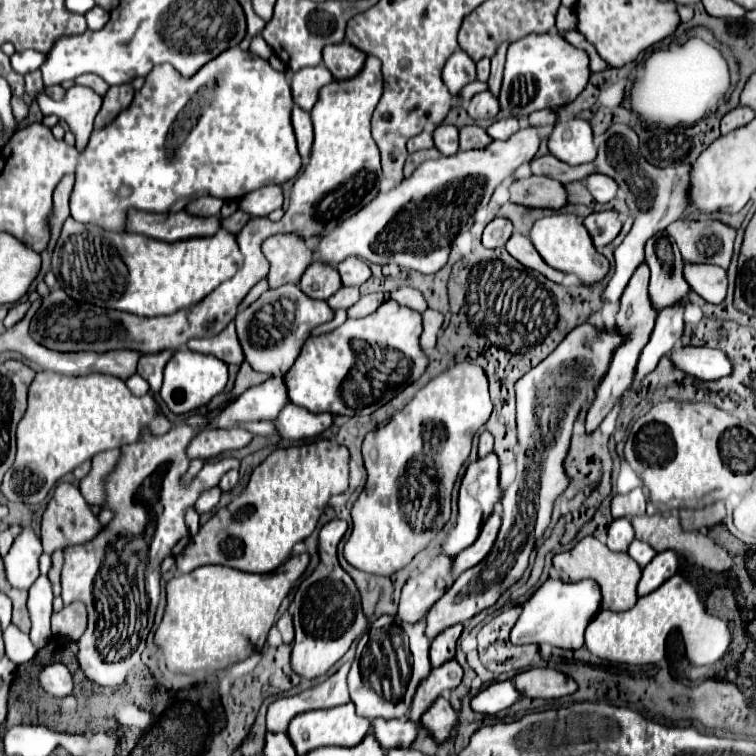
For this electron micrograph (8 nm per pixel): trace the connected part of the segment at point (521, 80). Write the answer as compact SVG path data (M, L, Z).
M553 29L547 33L529 33L507 49L505 75L499 95L501 117L523 117L539 109L555 109L571 103L589 81L589 55L569 45Z

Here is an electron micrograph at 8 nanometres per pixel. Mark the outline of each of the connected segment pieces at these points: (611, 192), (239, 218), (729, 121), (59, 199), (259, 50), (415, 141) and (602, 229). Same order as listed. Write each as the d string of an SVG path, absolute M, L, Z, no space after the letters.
M591 173L583 179L583 185L589 189L589 193L595 197L595 201L599 203L607 203L615 197L617 193L617 185L611 177L601 175L601 173Z
M239 209L239 211L235 211L231 217L221 219L221 227L227 229L227 231L231 231L231 233L239 233L249 219L251 219L251 215L249 215L249 213L245 215L245 213Z
M739 105L739 107L735 107L735 109L731 109L729 113L723 115L723 119L721 119L721 133L725 135L725 133L729 133L729 131L733 131L737 127L743 127L753 117L755 117L755 111L751 107Z
M65 175L61 179L61 183L57 185L55 193L53 193L55 211L53 211L53 217L51 217L51 243L49 243L49 253L55 247L55 241L57 241L59 231L61 231L63 221L69 217L69 197L71 197L71 191L73 191L73 183L75 183L75 175Z
M261 35L251 37L251 47L249 47L249 51L255 53L255 55L259 55L259 57L263 57L263 59L269 59L271 53L273 53L271 47L265 43L265 39L263 39Z
M427 131L415 135L415 137L409 139L409 143L407 143L409 153L415 153L415 151L419 151L419 149L431 149L431 147L433 147L433 137L431 137L431 133L427 133Z
M599 211L591 213L583 219L583 225L587 227L595 247L601 251L607 243L611 243L619 231L621 231L621 221L615 211Z

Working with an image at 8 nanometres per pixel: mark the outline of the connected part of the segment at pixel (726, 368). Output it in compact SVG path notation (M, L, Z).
M677 347L671 355L671 365L701 381L721 379L731 373L729 357L723 351L709 347Z

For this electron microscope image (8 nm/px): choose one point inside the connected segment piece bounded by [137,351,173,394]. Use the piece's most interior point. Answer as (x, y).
(151, 366)

